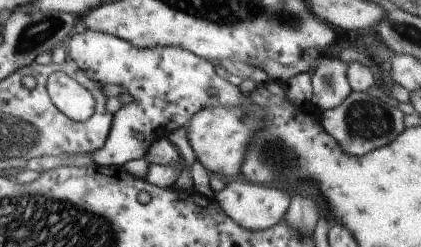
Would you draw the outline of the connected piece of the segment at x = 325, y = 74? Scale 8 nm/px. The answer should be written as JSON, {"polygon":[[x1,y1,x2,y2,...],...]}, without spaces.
{"polygon":[[323,58,311,76,312,92,308,101,312,107,324,112,342,102,342,99,351,91,345,77,346,71,347,64,340,59]]}

